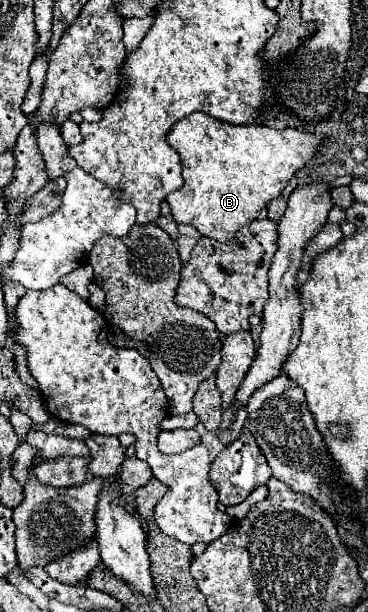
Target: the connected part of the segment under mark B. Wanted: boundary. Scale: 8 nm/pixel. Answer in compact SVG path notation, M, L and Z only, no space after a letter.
M204 113L180 119L168 133L168 143L180 153L184 177L184 187L166 197L174 221L192 225L204 237L220 243L232 241L236 231L254 221L300 169L314 163L316 149L324 139L294 128L278 131L260 123L226 125Z

